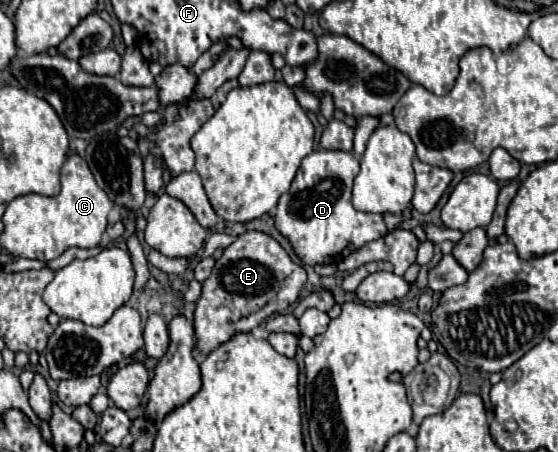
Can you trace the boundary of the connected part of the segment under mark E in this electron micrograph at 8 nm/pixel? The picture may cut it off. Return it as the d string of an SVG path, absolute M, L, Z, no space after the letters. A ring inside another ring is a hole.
M245 231L231 243L215 261L213 273L203 281L201 297L195 303L195 335L197 349L209 353L221 343L229 341L237 331L251 331L261 325L265 317L285 313L299 297L307 281L307 271L295 265L287 251L267 233Z

